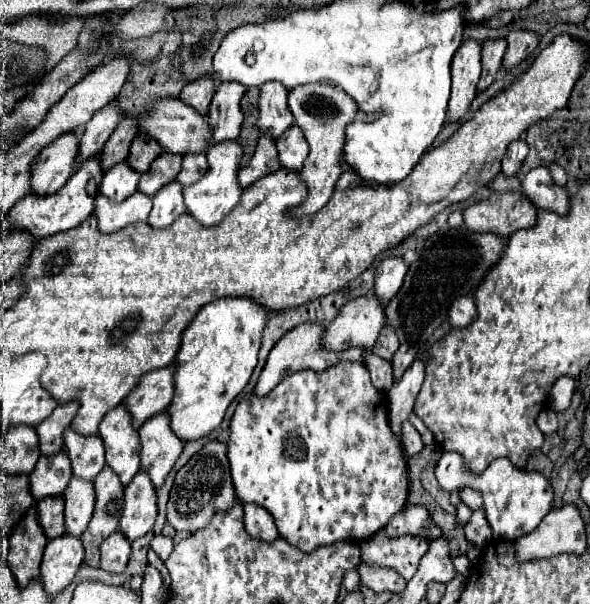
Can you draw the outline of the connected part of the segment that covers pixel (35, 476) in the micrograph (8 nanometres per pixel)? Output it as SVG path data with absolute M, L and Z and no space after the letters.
M61 450L53 456L41 456L29 474L29 486L33 498L41 500L45 496L59 496L73 478L71 462L67 452Z

